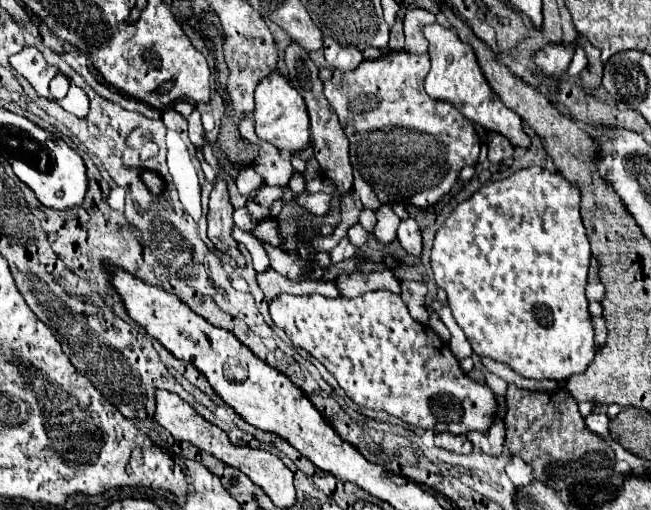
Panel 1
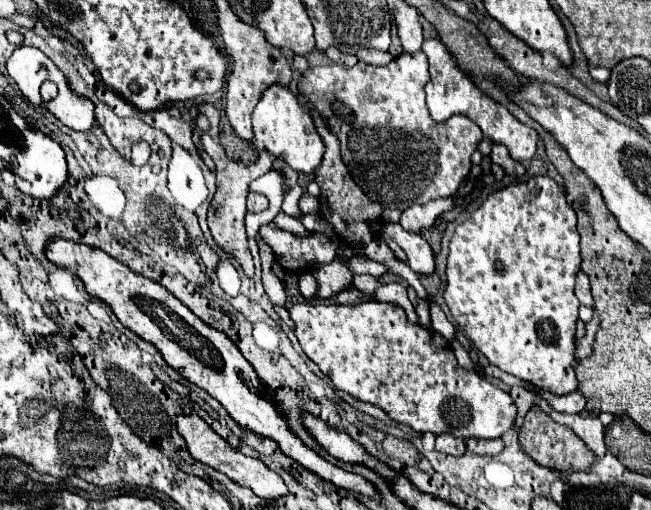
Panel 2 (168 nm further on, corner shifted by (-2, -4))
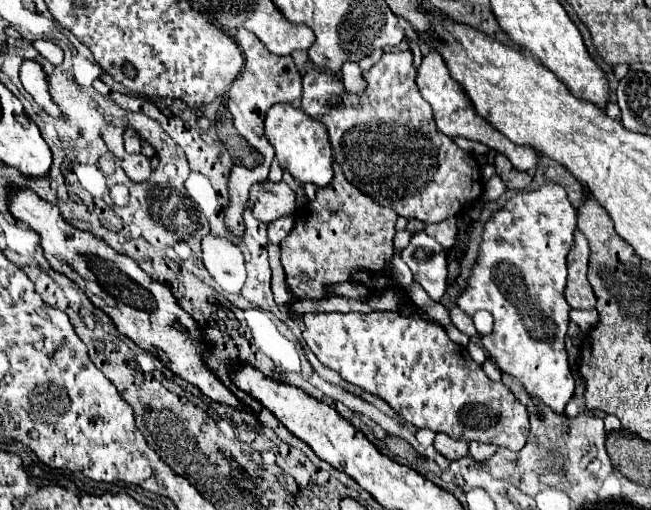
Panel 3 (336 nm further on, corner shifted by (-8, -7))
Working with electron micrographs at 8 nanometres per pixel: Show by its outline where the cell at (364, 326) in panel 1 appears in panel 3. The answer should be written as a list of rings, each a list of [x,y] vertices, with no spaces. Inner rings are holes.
[[[372,311],[372,313],[304,313],[302,315],[302,321],[304,321],[304,341],[306,345],[312,349],[312,353],[320,359],[322,365],[326,365],[328,369],[336,371],[344,381],[372,393],[372,395],[378,395],[380,399],[384,399],[408,425],[416,427],[416,429],[432,429],[434,433],[446,433],[448,437],[452,439],[462,439],[466,443],[470,441],[480,441],[480,443],[494,443],[498,447],[506,447],[506,449],[512,449],[512,451],[520,451],[526,443],[526,437],[528,437],[528,431],[530,431],[530,425],[528,425],[528,413],[526,413],[526,407],[514,397],[514,393],[504,385],[504,383],[492,383],[486,373],[482,371],[480,365],[476,365],[468,351],[460,345],[456,345],[454,341],[448,339],[444,327],[440,325],[432,325],[428,323],[426,319],[418,317],[418,315],[410,315],[410,317],[404,317],[396,311]]]

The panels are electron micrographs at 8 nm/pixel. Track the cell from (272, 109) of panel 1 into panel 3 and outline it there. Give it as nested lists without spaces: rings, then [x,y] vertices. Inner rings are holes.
[[[278,103],[270,107],[264,119],[266,139],[276,151],[276,159],[282,169],[290,171],[294,179],[302,183],[314,183],[316,187],[326,187],[332,179],[332,147],[326,135],[326,127],[316,119],[304,115],[302,109],[292,107],[290,103]]]

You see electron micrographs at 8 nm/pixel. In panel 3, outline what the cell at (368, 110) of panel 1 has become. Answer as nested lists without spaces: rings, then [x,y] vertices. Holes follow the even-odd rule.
[[[412,51],[384,53],[384,57],[370,71],[366,71],[366,91],[350,93],[344,89],[338,75],[310,69],[302,77],[302,109],[306,115],[326,125],[334,159],[340,163],[346,179],[354,187],[372,197],[376,203],[392,207],[406,219],[416,217],[424,223],[440,223],[442,219],[456,215],[464,205],[476,201],[478,195],[482,195],[484,185],[480,181],[480,169],[474,157],[468,151],[460,149],[452,137],[442,135],[434,127],[434,115],[418,91],[416,73],[418,67],[414,65]]]

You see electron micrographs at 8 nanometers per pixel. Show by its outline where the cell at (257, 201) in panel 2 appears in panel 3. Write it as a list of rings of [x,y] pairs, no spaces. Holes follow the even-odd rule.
[[[264,181],[250,189],[250,211],[258,221],[270,223],[278,217],[290,215],[294,211],[294,199],[296,193],[284,181]]]

